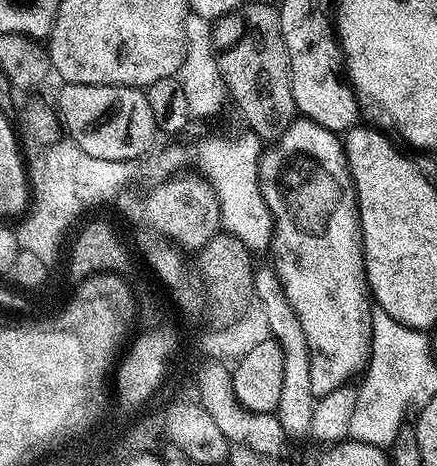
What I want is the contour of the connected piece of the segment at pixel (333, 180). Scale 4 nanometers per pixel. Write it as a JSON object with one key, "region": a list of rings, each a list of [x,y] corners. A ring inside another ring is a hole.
{"region":[[[295,118],[281,139],[274,145],[271,152],[268,150],[261,153],[259,166],[259,182],[262,188],[263,200],[273,216],[273,241],[274,259],[272,265],[282,280],[283,290],[286,291],[288,302],[296,317],[300,320],[301,329],[308,342],[308,350],[311,358],[312,390],[317,397],[336,390],[336,386],[351,381],[356,372],[361,373],[370,362],[370,347],[372,346],[372,297],[366,282],[366,256],[362,252],[362,227],[358,221],[358,199],[354,193],[354,180],[350,176],[350,168],[346,165],[346,149],[343,141],[337,135],[324,126],[305,118]]]}

